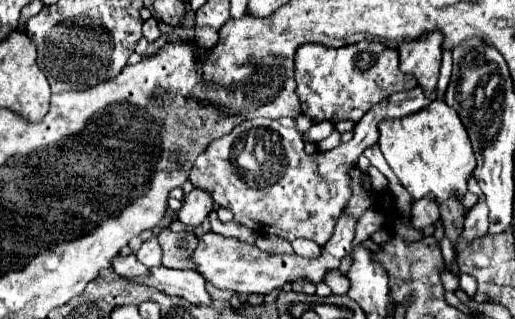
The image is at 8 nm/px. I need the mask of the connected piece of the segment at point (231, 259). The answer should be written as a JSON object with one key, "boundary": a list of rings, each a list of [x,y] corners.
{"boundary":[[[343,213],[335,225],[333,237],[323,245],[323,253],[317,259],[303,259],[299,255],[271,255],[271,253],[257,249],[255,245],[237,241],[237,239],[227,239],[213,231],[199,237],[197,249],[193,251],[191,257],[195,259],[197,271],[205,277],[205,281],[215,285],[217,289],[227,289],[233,293],[263,293],[263,295],[267,295],[273,289],[281,289],[287,281],[295,281],[299,277],[305,277],[313,283],[323,281],[323,275],[329,269],[339,267],[339,261],[349,253],[351,243],[355,239],[355,227],[357,227],[357,219],[353,215]]]}

